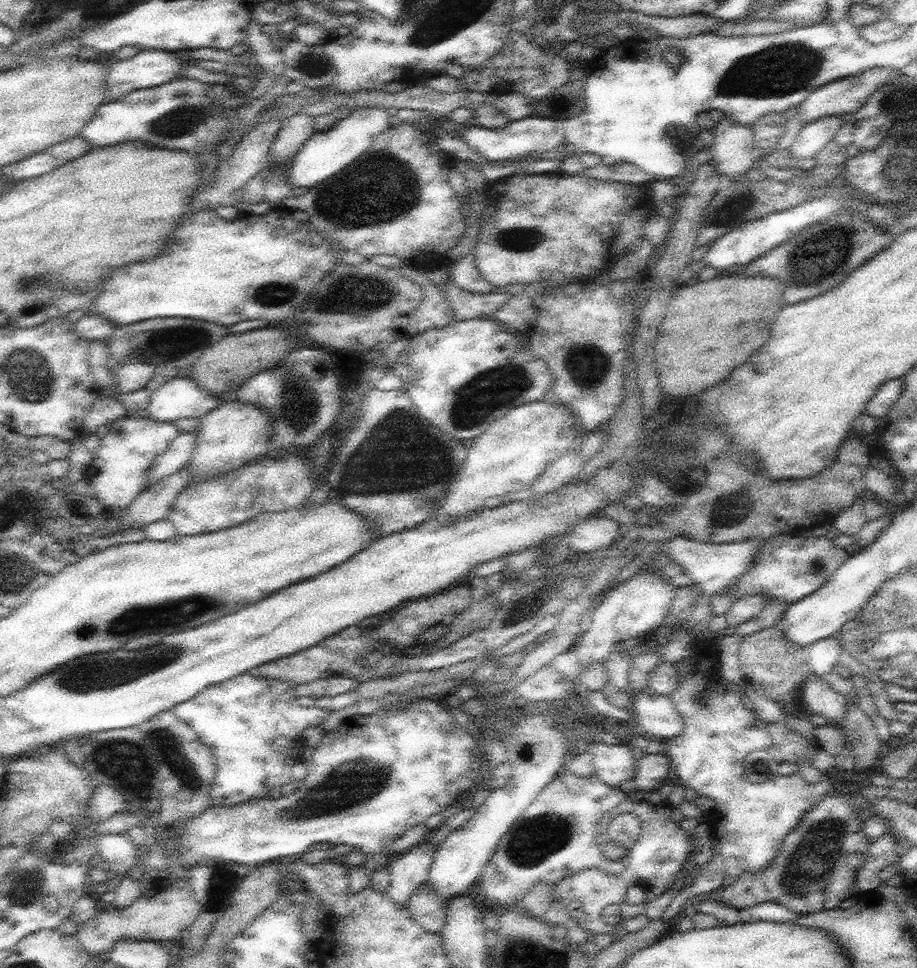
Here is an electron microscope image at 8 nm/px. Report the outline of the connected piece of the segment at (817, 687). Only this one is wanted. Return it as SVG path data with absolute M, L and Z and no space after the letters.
M808 673L804 681L803 701L809 705L813 715L824 717L828 724L841 724L848 710L844 696L834 692L822 677Z

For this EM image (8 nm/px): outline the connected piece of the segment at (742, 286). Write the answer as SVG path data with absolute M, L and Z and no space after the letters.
M719 273L712 280L696 282L694 286L680 284L658 327L654 343L664 396L698 395L726 380L732 370L764 347L776 314L785 307L784 291L782 282L776 278L736 273L732 276Z

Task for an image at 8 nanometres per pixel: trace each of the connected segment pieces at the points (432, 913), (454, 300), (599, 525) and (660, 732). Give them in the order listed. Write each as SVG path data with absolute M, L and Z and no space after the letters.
M422 887L411 896L407 907L420 926L430 932L440 933L447 917L447 903L439 892Z
M451 281L443 289L446 300L451 302L455 320L472 320L479 316L491 317L514 294L495 291L490 294L474 294L461 289Z
M597 514L573 528L568 541L572 550L591 554L600 548L607 550L612 542L623 536L623 528L617 520Z
M652 688L642 690L633 698L634 724L642 724L651 738L667 741L683 732L686 723L669 696L657 694Z

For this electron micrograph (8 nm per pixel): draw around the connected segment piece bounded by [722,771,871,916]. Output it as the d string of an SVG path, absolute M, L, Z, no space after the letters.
M833 771L829 775L833 781L833 789L827 794L827 798L819 800L815 807L804 814L804 820L784 838L779 855L775 856L767 869L755 873L743 872L730 886L725 886L722 897L724 903L736 910L762 903L783 904L799 916L806 916L838 908L844 900L861 894L855 876L866 862L871 842L864 834L863 821L855 811L855 806L844 792L844 775L838 776Z

